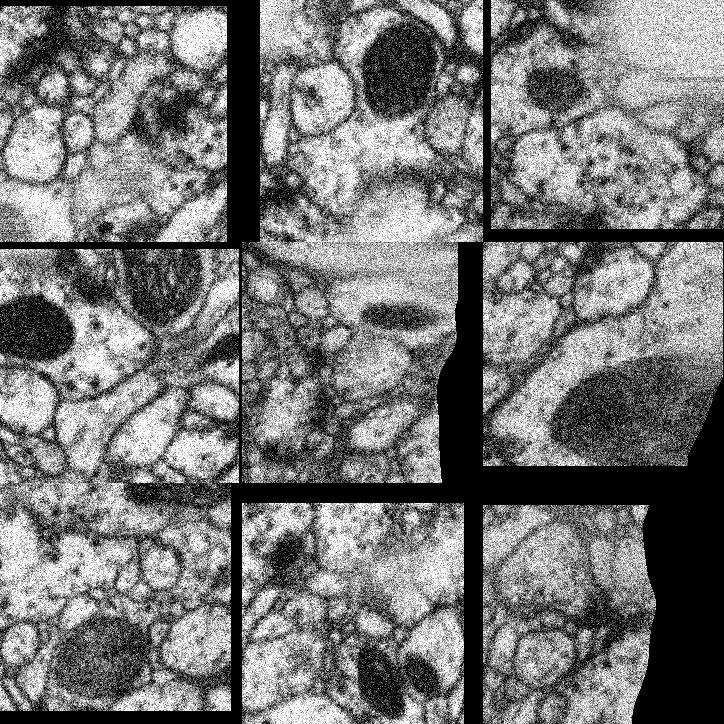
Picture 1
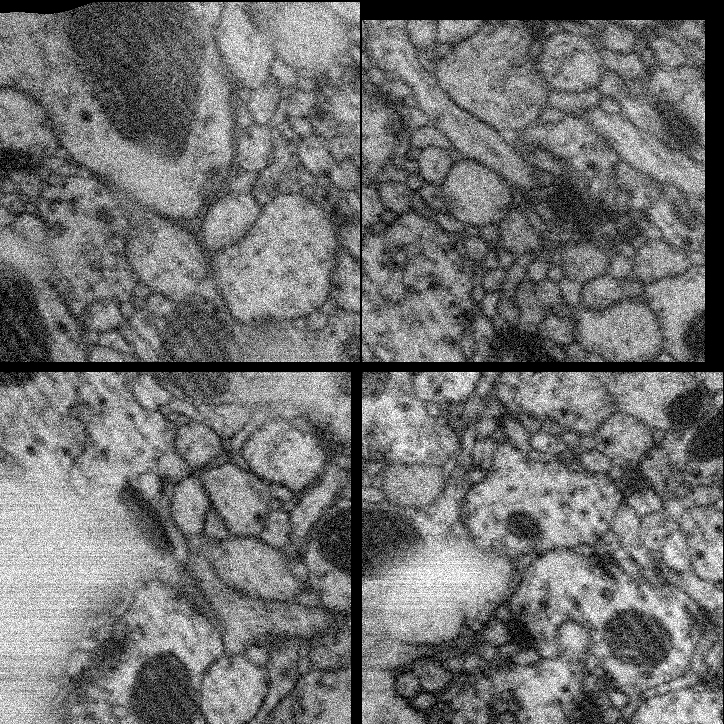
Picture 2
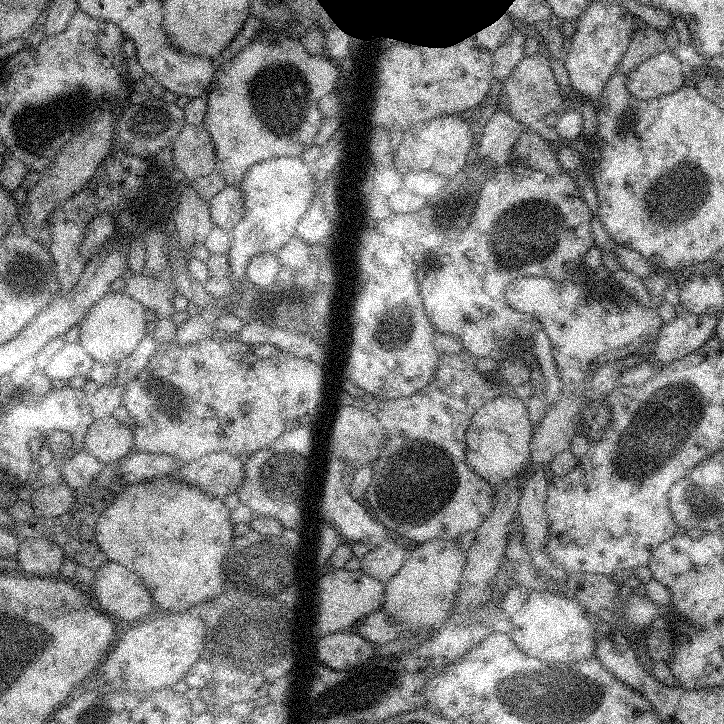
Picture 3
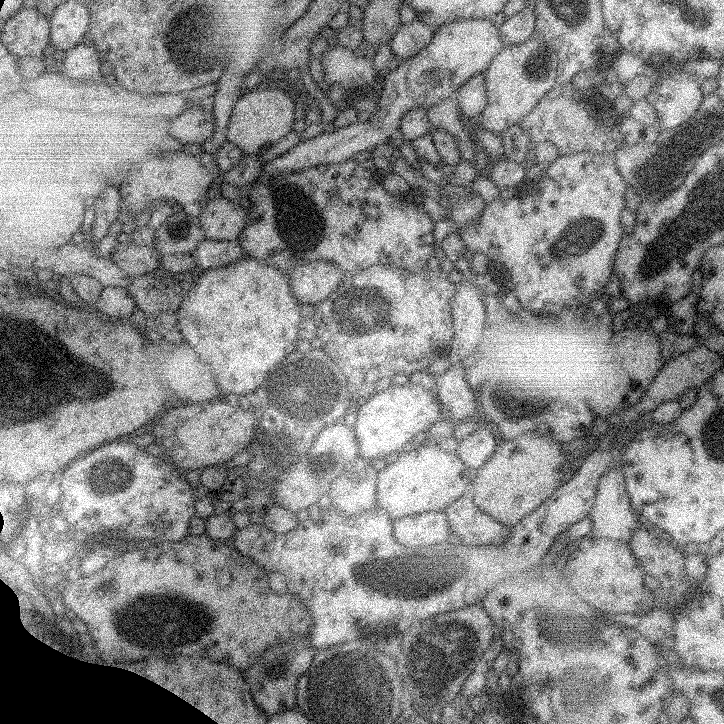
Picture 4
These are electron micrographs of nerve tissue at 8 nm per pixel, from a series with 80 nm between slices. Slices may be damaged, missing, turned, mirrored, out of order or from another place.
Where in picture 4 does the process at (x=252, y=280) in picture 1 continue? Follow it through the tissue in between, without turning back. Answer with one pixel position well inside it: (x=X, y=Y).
(x=114, y=303)

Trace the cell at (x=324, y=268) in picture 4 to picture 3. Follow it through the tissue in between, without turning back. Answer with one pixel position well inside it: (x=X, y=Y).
(x=219, y=473)

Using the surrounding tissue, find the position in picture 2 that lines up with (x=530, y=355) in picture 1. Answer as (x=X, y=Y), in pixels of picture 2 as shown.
(x=105, y=193)

